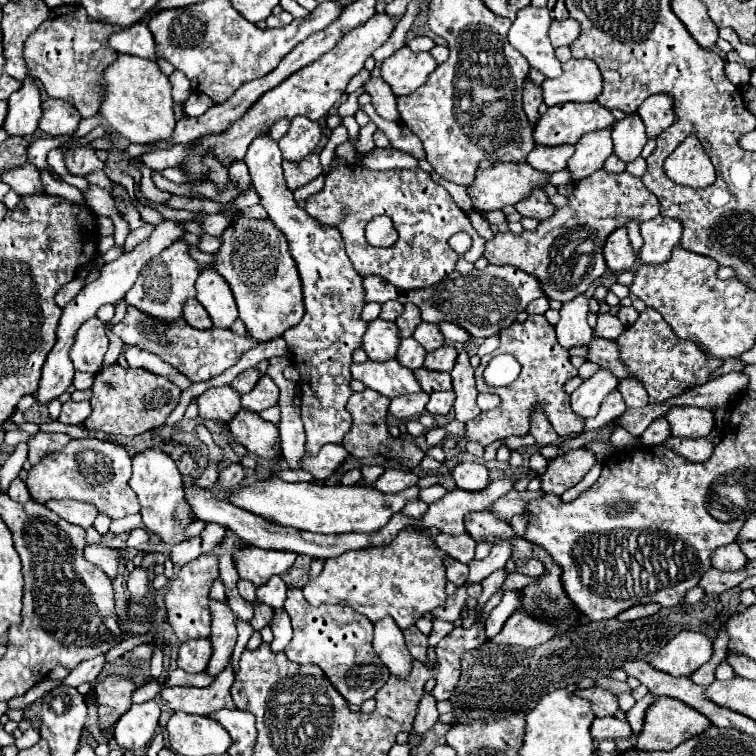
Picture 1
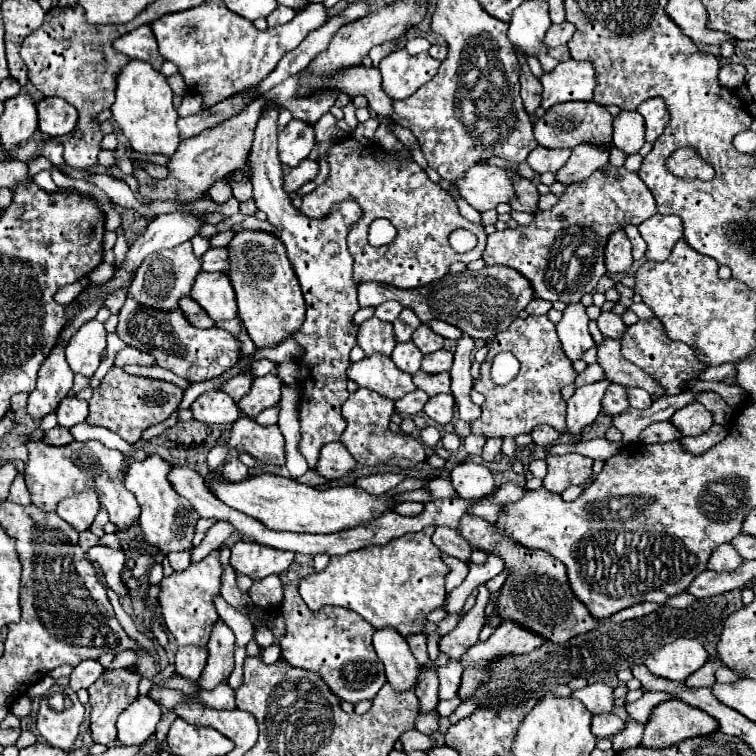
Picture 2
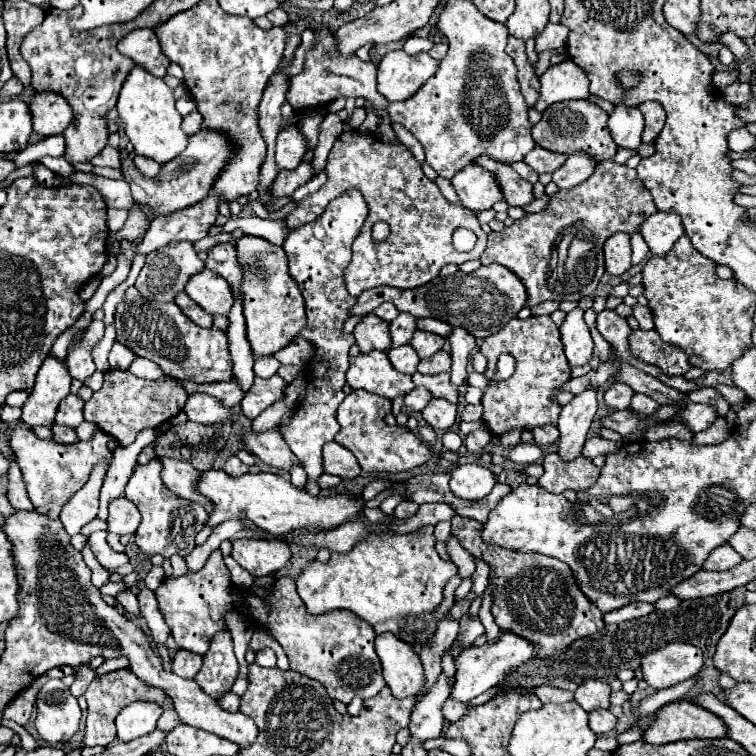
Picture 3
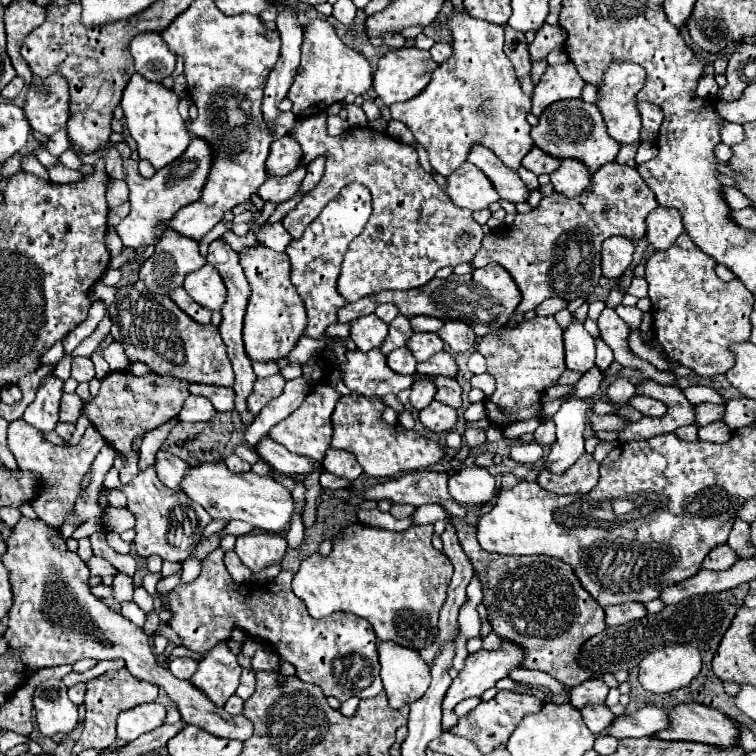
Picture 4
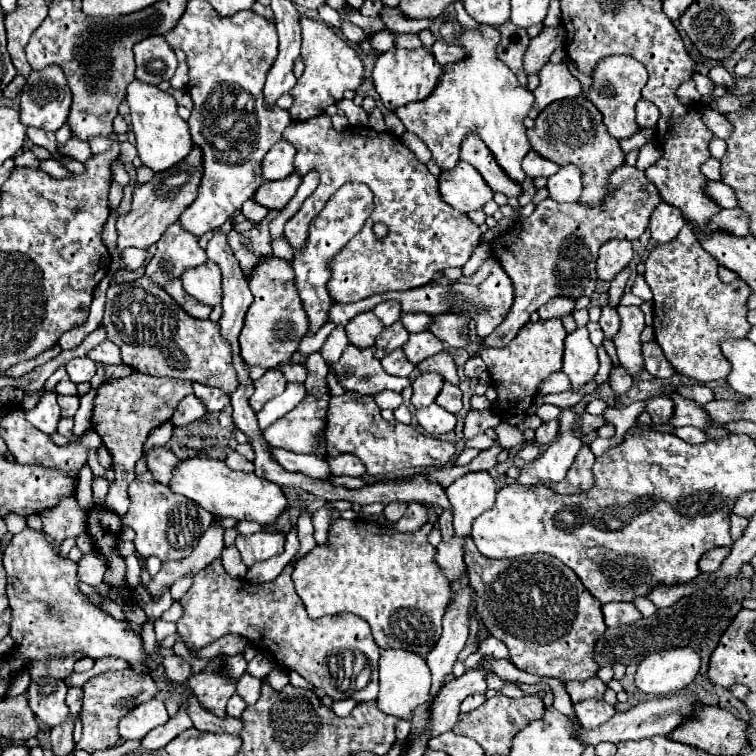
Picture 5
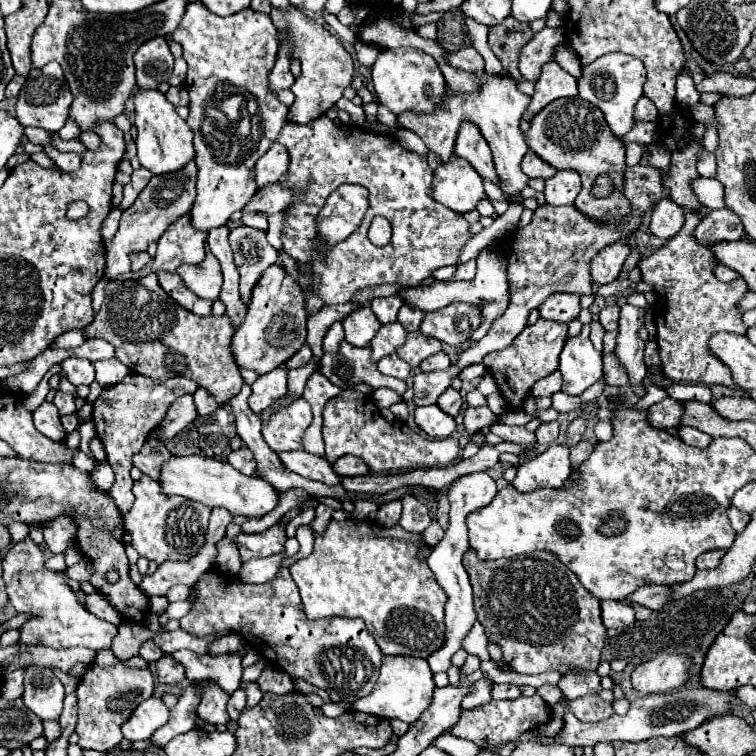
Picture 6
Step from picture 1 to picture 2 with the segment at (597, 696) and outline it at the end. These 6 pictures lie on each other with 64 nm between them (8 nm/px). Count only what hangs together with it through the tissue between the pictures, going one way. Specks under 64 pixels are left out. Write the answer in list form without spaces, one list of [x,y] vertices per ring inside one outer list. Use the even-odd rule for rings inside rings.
[[[600,682],[588,684],[582,690],[574,690],[572,696],[582,700],[584,706],[592,714],[604,714],[604,712],[612,712],[614,710],[614,692],[606,684],[600,684]]]

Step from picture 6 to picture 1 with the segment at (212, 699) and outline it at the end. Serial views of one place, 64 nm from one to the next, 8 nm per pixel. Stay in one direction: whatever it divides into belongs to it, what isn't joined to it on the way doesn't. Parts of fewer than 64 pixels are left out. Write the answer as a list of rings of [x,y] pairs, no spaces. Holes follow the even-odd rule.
[[[210,598],[210,614],[212,614],[212,658],[208,662],[208,674],[216,676],[232,656],[236,644],[236,614],[230,608],[230,600],[214,600]]]

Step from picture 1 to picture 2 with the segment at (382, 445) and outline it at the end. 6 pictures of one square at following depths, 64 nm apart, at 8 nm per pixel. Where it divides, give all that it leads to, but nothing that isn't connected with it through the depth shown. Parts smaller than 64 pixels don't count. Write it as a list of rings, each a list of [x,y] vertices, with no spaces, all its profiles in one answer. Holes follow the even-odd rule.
[[[358,388],[358,392],[350,394],[348,402],[344,404],[344,418],[348,420],[348,426],[346,426],[340,442],[354,456],[354,460],[360,462],[362,466],[390,464],[390,466],[398,466],[398,468],[414,468],[418,462],[426,460],[426,450],[424,450],[422,442],[418,442],[414,436],[408,436],[402,431],[390,432],[392,406],[394,406],[392,400],[380,396],[372,390],[366,390],[366,388]]]

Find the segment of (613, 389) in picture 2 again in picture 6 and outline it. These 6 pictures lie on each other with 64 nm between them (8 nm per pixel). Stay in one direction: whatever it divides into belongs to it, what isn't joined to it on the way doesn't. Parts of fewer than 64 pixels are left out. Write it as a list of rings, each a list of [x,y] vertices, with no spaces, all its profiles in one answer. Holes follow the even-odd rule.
[[[606,354],[604,356],[604,378],[606,384],[610,386],[628,386],[628,374],[624,370],[624,366],[620,366],[618,358],[614,354]]]

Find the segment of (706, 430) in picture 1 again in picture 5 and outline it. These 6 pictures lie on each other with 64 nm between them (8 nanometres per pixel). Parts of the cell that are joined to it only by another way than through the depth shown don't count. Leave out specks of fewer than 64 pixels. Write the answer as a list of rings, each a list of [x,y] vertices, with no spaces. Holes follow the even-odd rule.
[[[714,400],[714,402],[708,402],[704,406],[704,412],[706,412],[706,416],[714,424],[726,424],[726,422],[732,422],[732,420],[740,418],[734,400]]]

